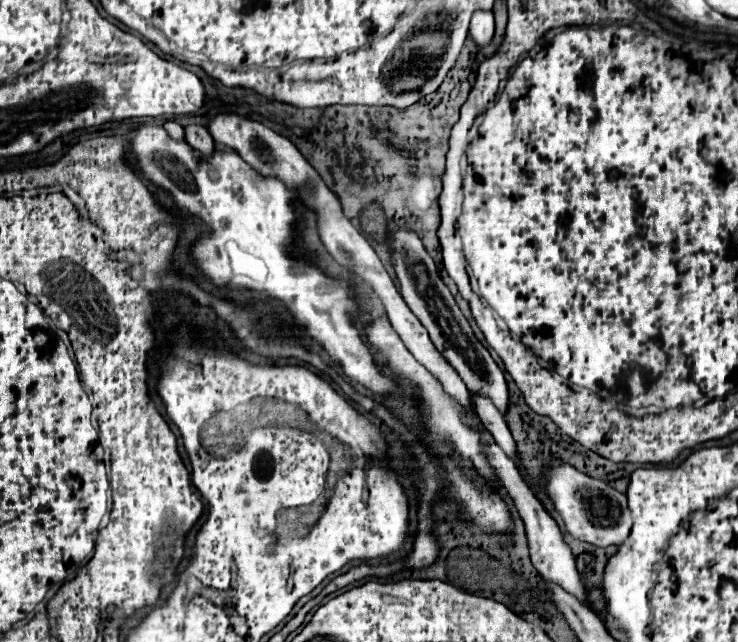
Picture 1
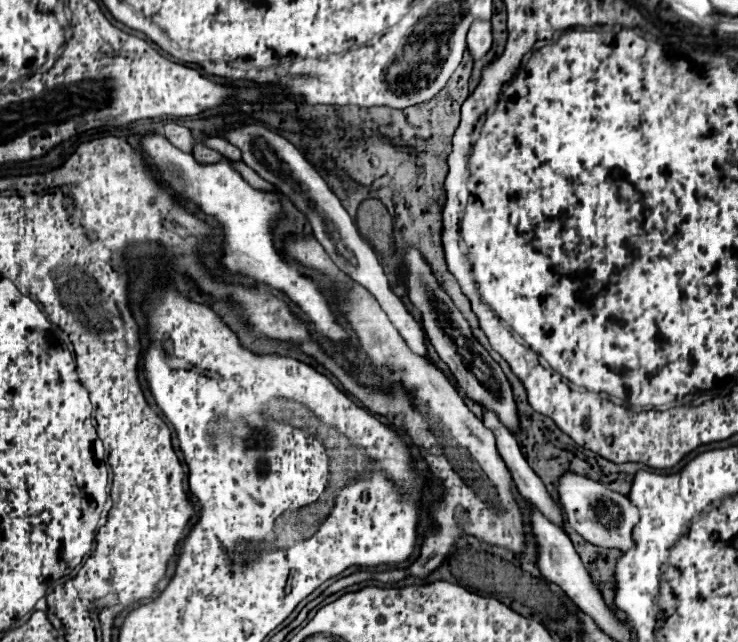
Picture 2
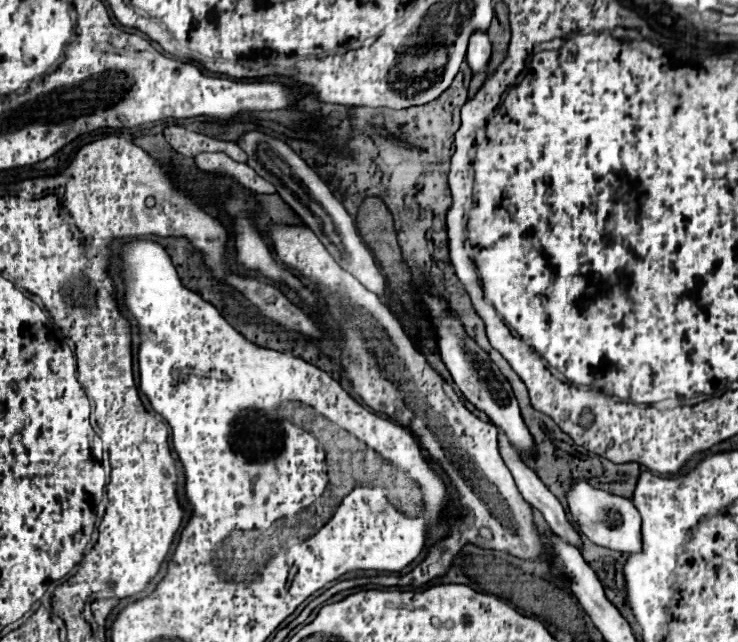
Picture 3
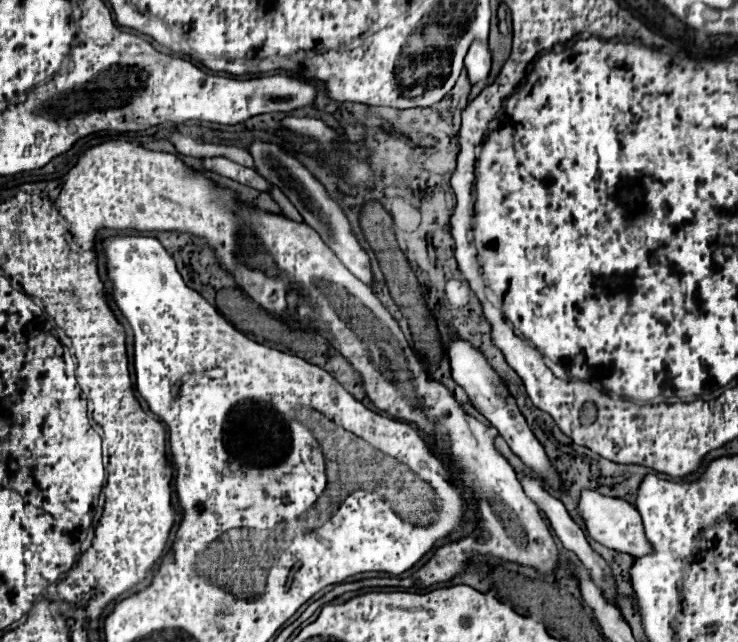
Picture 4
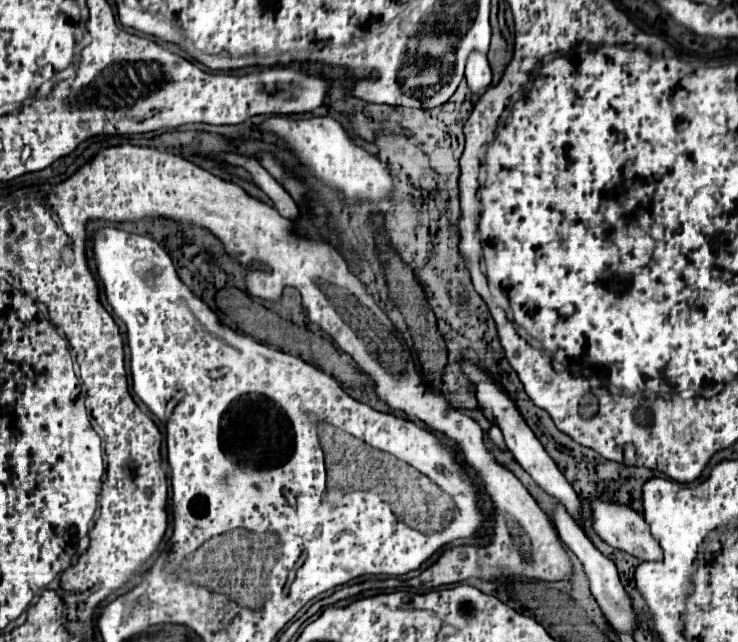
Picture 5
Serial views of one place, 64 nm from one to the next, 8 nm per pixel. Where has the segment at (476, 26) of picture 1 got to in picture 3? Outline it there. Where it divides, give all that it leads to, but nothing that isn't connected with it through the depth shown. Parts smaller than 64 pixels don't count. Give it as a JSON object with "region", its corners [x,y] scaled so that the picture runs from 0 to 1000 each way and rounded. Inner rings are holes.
{"region":[[[645,47],[640,56],[637,56],[637,69],[634,69],[634,100],[640,106],[640,112],[650,112],[650,109],[659,109],[659,100],[664,93],[664,59],[659,50],[650,50]]]}

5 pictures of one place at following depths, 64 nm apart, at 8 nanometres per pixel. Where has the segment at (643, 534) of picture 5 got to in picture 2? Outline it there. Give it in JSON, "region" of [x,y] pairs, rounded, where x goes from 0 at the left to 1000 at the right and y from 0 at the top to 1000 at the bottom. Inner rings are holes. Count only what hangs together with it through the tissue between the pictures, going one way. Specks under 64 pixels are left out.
{"region":[[[767,735],[753,751],[756,763],[756,785],[762,798],[767,798],[767,813],[775,819],[794,844],[816,854],[837,854],[854,857],[856,844],[856,822],[864,816],[864,794],[854,785],[854,779],[837,766],[824,763],[818,754],[808,754],[808,748],[797,748],[791,741],[780,741],[778,735]]]}

